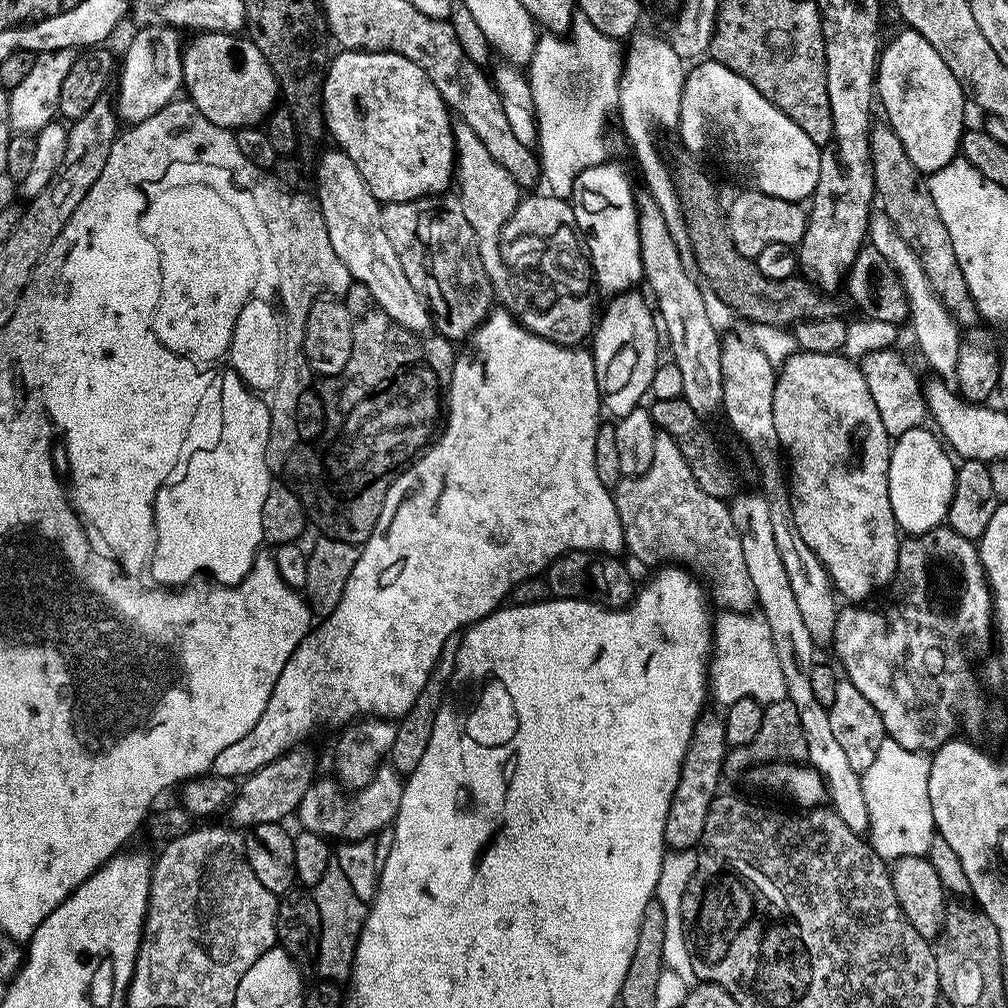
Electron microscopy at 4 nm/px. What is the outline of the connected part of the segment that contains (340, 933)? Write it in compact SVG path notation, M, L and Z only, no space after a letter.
M336 857L330 860L327 872L313 887L312 895L318 906L320 918L319 954L316 970L321 979L331 983L343 983L351 977L354 950L360 937L361 926L367 916L367 903L355 894L350 881L340 869Z

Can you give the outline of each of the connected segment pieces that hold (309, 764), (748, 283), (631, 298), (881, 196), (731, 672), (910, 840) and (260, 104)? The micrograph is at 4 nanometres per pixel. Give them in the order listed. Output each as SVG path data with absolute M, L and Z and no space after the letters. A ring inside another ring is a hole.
M297 746L283 752L274 762L262 766L251 776L243 777L237 794L230 805L231 823L240 830L251 830L255 824L279 824L299 809L306 790L317 779L316 760L308 746Z
M680 150L676 157L671 157L670 167L672 175L676 177L676 189L680 195L680 205L684 207L684 221L688 227L688 248L692 256L696 259L695 271L699 279L706 285L707 291L711 295L722 298L726 306L737 317L749 320L752 326L761 324L762 326L774 326L775 328L791 329L793 326L801 324L803 320L817 320L818 318L834 318L840 316L840 304L831 295L817 290L807 279L794 275L788 280L771 280L758 270L755 259L738 254L734 250L734 242L728 233L728 222L725 209L720 208L720 200L716 197L716 188L702 169L696 165L697 157L687 150Z
M629 290L613 295L612 300L598 316L598 323L591 337L590 351L596 367L596 381L600 402L605 413L612 418L630 414L641 407L643 396L649 395L652 379L662 360L655 333L654 312L649 301L639 296L639 291ZM648 304L649 308L648 309ZM596 336L596 337L595 337Z
M877 123L868 133L868 145L872 155L872 177L876 187L876 196L882 203L882 210L894 222L898 234L918 254L918 262L922 262L922 270L926 270L926 278L930 278L930 286L938 294L938 298L946 306L960 326L972 326L977 323L976 304L972 301L970 290L966 286L966 278L962 278L962 270L958 266L958 258L954 258L954 246L950 242L950 234L938 214L938 206L934 206L934 198L928 189L925 173L915 168L898 134L887 123Z
M721 611L714 620L714 647L710 661L710 696L721 706L743 700L756 700L765 706L787 697L786 678L782 678L782 666L778 664L778 654L774 652L774 642L770 636L770 626L759 614Z
M886 736L878 748L877 757L861 773L868 814L868 838L875 852L885 862L928 853L936 833L930 807L930 764L931 759L925 753L906 750Z
M202 32L193 35L193 37L192 41L188 40L187 43L183 45L183 56L181 58L181 72L184 80L182 88L186 93L187 99L192 101L192 105L194 105L205 118L223 128L235 130L238 128L251 128L259 125L261 121L267 117L268 113L271 112L273 108L277 107L278 101L281 99L280 83L276 81L276 76L270 70L266 58L262 58L262 50L258 50L258 46L254 46L252 40L245 38L243 35L230 32Z

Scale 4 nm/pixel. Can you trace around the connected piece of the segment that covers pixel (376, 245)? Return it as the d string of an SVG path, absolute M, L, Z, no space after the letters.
M339 150L331 151L321 151L315 161L314 196L322 210L326 234L330 234L330 246L334 246L334 254L342 258L342 266L346 266L353 281L366 286L366 290L374 294L378 306L382 306L382 310L386 310L394 322L406 330L424 334L427 328L433 327L434 317L427 300L418 290L414 290L414 286L410 286L410 278L406 278L402 262L398 262L398 254L394 254L394 246L390 246L390 238L386 238L380 201L374 198L374 194L370 194L362 174L358 174L348 155Z

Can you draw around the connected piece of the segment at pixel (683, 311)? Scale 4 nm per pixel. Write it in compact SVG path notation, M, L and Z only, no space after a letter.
M640 194L636 197L636 206L640 214L638 230L644 280L652 291L651 299L654 304L656 299L655 307L658 314L667 325L667 333L670 336L670 360L678 366L682 374L680 396L688 403L690 410L697 412L701 418L708 418L716 411L719 413L724 407L721 333L710 322L710 314L706 314L705 293L697 277L684 269L684 260L680 257L683 256L682 249L672 240L670 230L666 226L666 218L662 218L662 210L658 210L658 202L654 202L652 196Z

